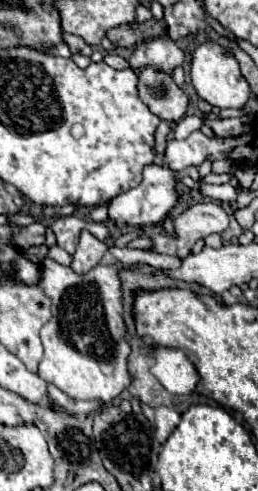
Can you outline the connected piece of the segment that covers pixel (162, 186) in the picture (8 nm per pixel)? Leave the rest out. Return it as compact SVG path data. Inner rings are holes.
M148 164L144 166L144 178L142 182L116 196L112 202L110 202L110 208L108 208L108 216L118 224L126 224L126 226L142 226L142 224L158 224L166 218L166 214L178 204L178 190L176 190L176 184L178 184L178 172L168 168L166 164Z

